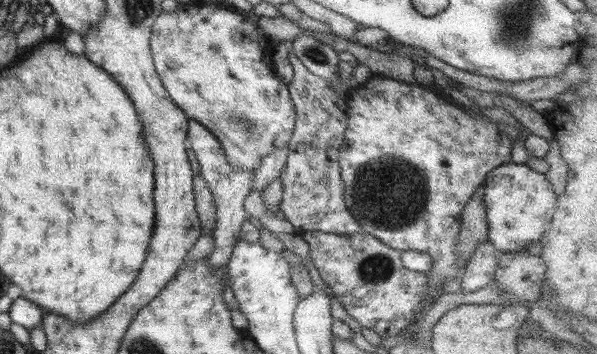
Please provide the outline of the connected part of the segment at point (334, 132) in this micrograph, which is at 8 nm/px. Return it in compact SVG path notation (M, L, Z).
M294 51L287 54L293 68L293 80L288 91L297 120L289 141L289 154L281 170L283 195L282 217L303 231L335 235L353 235L362 231L344 200L344 183L339 165L339 148L347 127L346 98L339 97L325 79L311 73Z

